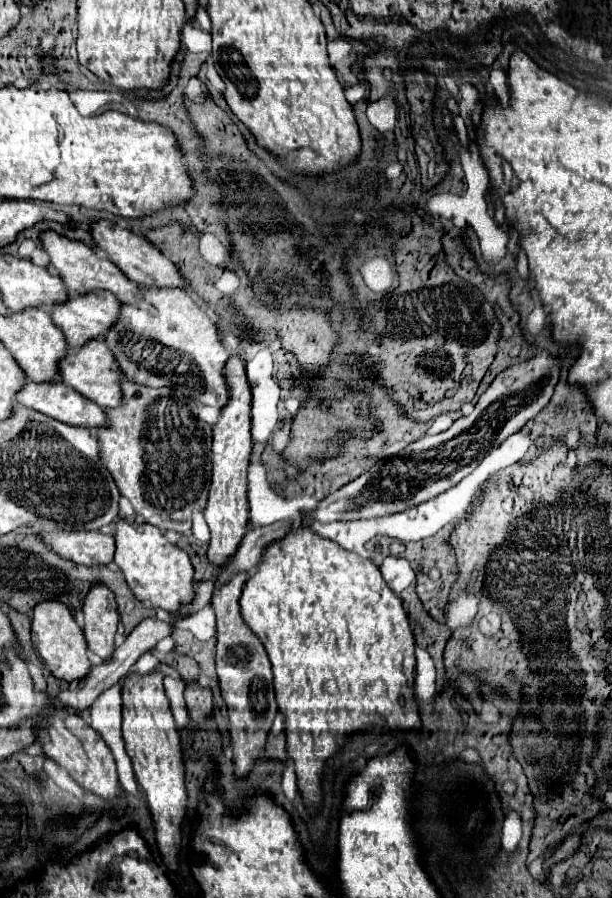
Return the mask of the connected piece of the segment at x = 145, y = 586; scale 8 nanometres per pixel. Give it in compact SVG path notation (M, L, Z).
M118 517L114 521L114 539L114 563L122 569L128 587L136 593L140 601L150 601L156 609L166 609L174 615L182 603L192 599L194 569L188 559L188 553L178 545L170 543L158 527L152 527L148 523L140 523L136 527L126 517Z

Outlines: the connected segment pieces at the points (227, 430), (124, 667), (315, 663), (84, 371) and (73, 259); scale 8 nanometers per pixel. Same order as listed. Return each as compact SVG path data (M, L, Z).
M230 357L224 367L224 381L228 387L228 403L220 409L218 421L212 429L212 483L208 505L204 509L206 523L210 527L210 547L208 559L216 567L224 565L226 559L234 553L240 539L246 531L248 521L248 499L246 499L246 475L248 463L252 453L252 439L250 439L250 385L246 381L244 363L240 357Z
M148 617L148 619L144 619L138 627L134 627L134 631L132 631L130 635L126 635L124 643L114 649L114 653L112 653L112 657L110 657L108 661L102 661L98 667L92 667L90 673L88 673L82 681L72 683L70 689L62 691L62 693L56 697L56 703L58 703L58 705L64 705L64 707L70 707L70 709L86 709L86 707L90 707L90 705L94 703L94 699L96 699L104 689L108 689L110 685L118 683L124 675L128 675L130 667L136 663L136 659L138 659L142 653L150 651L160 639L168 637L168 635L172 633L172 627L174 627L172 623L160 621L158 617Z
M292 527L282 539L276 539L266 545L262 551L262 561L258 563L258 571L248 577L242 589L240 597L240 613L244 623L254 631L254 635L262 641L270 663L274 671L274 689L276 689L276 701L278 709L284 713L284 727L286 727L286 743L288 743L288 755L294 759L296 765L296 775L298 775L298 787L302 791L304 803L308 811L314 811L322 805L320 799L320 771L322 765L328 757L336 753L336 749L344 743L342 735L352 733L352 731L362 731L372 723L378 723L386 729L418 729L420 727L420 715L418 715L418 705L416 705L416 695L414 695L414 633L408 621L408 613L404 611L402 599L386 585L382 579L380 569L374 565L374 561L360 557L354 551L348 551L340 547L336 541L324 539L318 533L314 533L310 527Z
M88 339L86 345L82 345L78 349L70 349L68 355L64 359L60 359L60 363L58 363L58 377L68 387L76 389L78 393L82 393L84 397L88 397L90 401L98 403L102 409L106 409L106 407L112 409L114 405L118 405L118 401L122 397L120 385L118 385L118 381L122 379L120 369L116 365L110 349L100 339L98 341L96 339L94 341Z
M46 229L40 233L40 243L42 243L42 249L50 257L52 269L58 271L60 279L64 281L64 285L68 287L70 293L82 295L82 293L88 293L92 289L106 289L106 291L114 293L122 303L134 303L138 307L144 307L144 299L142 299L140 291L136 289L134 281L130 281L112 261L108 261L106 257L98 257L88 245L84 245L80 241L72 241L64 235L58 235L52 229Z

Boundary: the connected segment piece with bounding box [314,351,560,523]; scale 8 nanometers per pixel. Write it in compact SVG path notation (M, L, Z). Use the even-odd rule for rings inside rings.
M546 351L538 353L530 361L512 365L492 381L470 415L454 421L454 425L444 433L422 437L408 445L402 453L380 459L366 473L326 495L314 511L314 519L320 523L378 519L406 511L448 491L480 465L488 449L498 447L508 435L522 429L528 419L536 417L548 405L558 373L558 359Z

